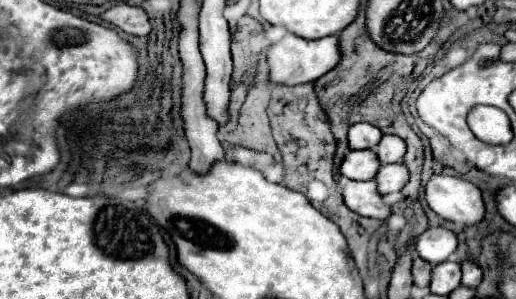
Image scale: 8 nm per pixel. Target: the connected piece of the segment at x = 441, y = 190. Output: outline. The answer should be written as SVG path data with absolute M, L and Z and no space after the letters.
M434 174L426 184L428 206L456 226L470 226L482 220L484 202L480 190L458 176Z

